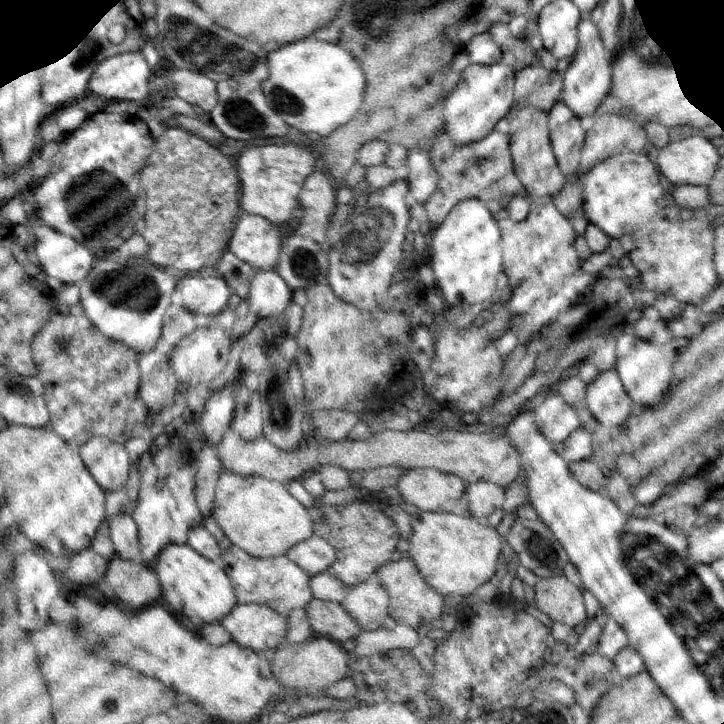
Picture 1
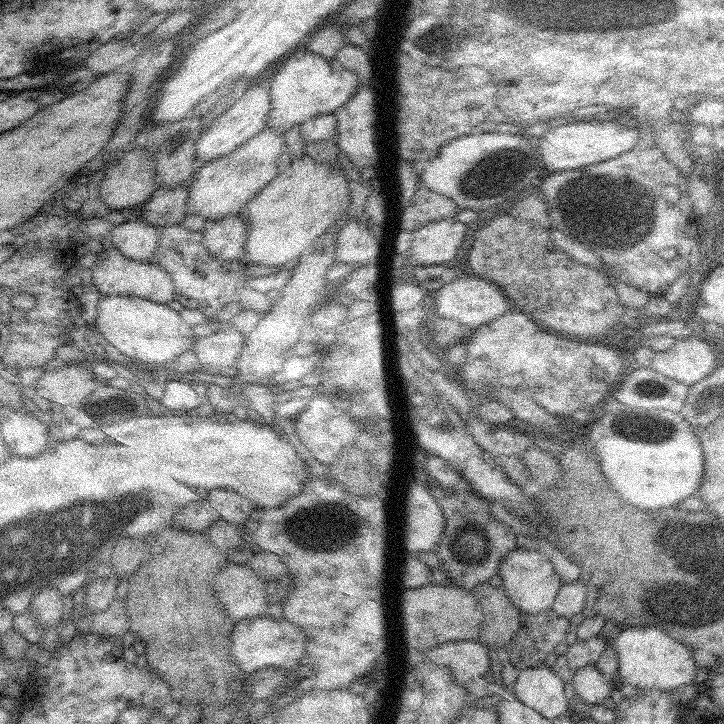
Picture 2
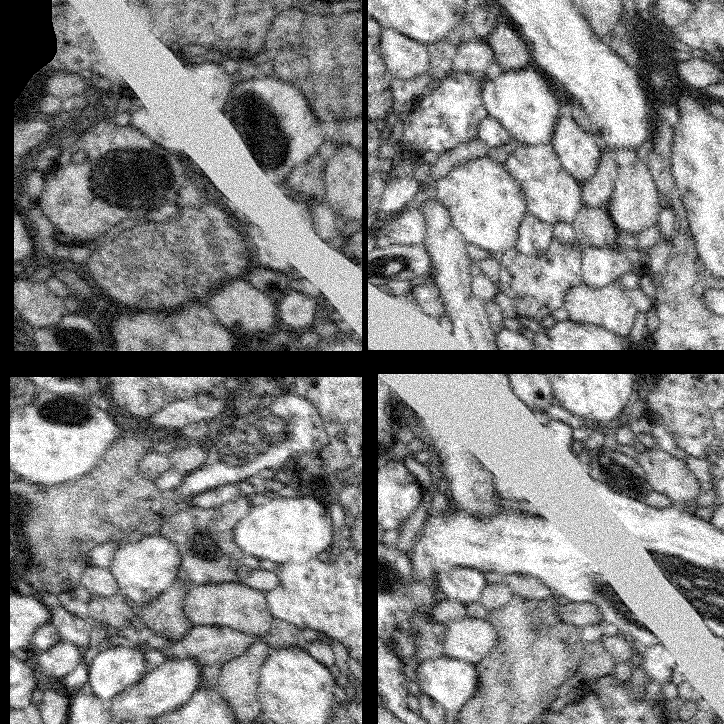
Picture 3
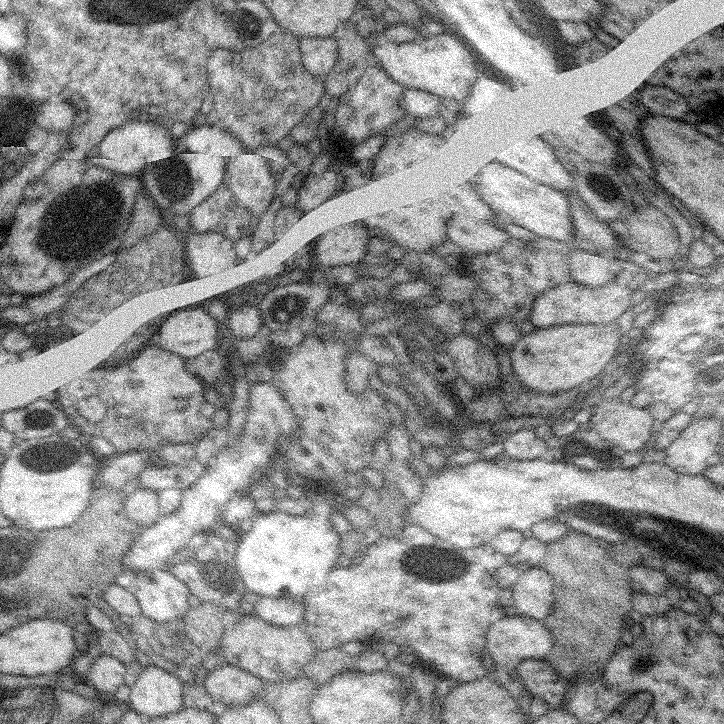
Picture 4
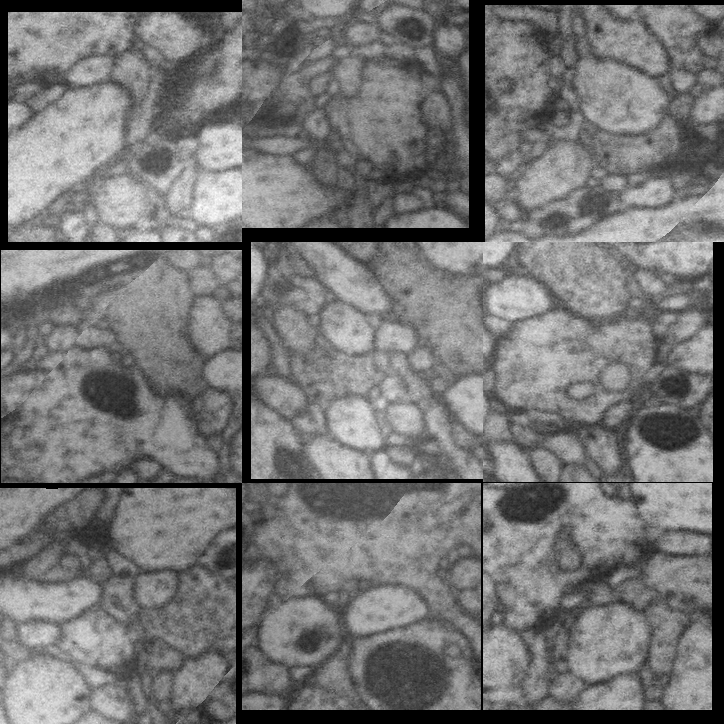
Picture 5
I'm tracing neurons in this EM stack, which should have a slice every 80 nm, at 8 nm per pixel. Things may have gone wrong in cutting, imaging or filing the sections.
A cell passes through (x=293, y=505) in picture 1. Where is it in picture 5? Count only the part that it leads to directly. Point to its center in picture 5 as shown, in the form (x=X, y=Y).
(x=44, y=693)

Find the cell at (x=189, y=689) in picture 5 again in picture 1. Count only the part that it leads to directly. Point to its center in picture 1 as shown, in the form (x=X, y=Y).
(x=201, y=354)

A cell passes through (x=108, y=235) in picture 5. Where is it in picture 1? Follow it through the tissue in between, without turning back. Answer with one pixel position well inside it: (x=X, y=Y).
(x=414, y=601)

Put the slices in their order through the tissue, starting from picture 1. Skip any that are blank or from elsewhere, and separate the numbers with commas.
1, 3, 2, 4, 5

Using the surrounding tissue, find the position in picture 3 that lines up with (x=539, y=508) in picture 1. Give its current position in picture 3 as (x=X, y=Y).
(x=545, y=529)

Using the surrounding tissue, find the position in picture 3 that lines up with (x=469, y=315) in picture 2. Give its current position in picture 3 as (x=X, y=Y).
(x=238, y=317)

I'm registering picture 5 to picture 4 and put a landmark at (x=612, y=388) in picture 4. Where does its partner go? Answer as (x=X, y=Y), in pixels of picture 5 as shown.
(x=565, y=142)

